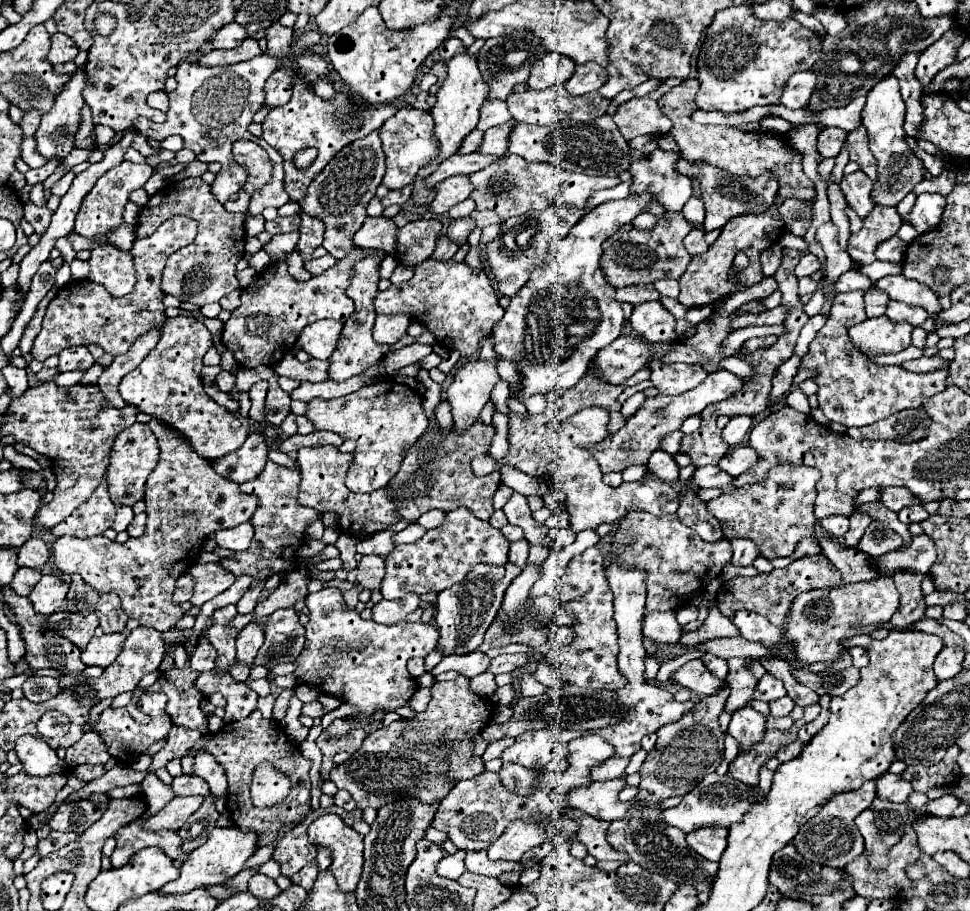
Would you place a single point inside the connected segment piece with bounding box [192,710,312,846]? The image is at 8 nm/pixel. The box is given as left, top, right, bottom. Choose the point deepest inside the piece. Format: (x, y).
(240, 746)

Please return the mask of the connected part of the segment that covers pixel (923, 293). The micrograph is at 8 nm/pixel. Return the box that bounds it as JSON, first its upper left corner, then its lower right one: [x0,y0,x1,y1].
[874,274,942,316]

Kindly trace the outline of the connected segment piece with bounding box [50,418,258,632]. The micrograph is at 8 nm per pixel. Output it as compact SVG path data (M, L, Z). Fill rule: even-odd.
M152 418L148 426L158 438L160 462L146 482L146 534L142 538L130 538L124 544L112 542L104 536L86 540L60 536L52 538L50 550L54 566L60 572L80 574L82 580L98 592L116 592L130 618L136 618L142 626L166 632L184 614L184 610L170 600L176 578L196 562L204 538L210 532L250 520L258 506L258 498L244 494L236 482L216 474L212 464L196 454L190 440L172 426L162 424L158 418Z

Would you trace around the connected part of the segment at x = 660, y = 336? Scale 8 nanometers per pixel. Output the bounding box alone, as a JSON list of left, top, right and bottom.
[630,302,676,344]

